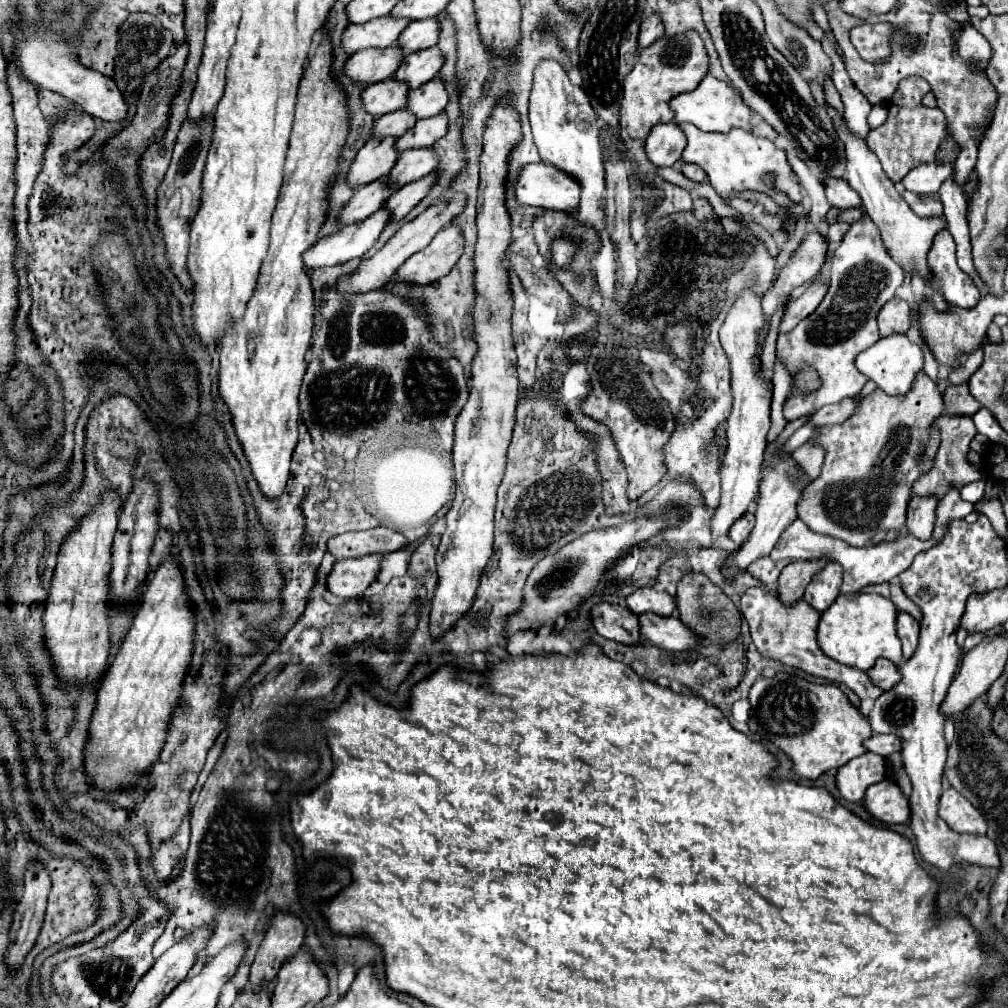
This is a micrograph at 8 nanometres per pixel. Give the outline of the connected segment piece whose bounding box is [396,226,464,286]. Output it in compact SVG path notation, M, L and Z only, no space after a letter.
M446 226L432 238L432 242L426 248L412 254L398 268L396 272L398 282L416 284L416 286L436 282L438 278L446 276L452 270L452 266L458 262L462 246L464 240L460 230L454 226Z

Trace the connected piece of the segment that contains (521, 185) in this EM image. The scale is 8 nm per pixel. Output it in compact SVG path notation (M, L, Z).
M526 164L520 168L514 180L516 200L528 206L542 206L550 210L576 208L580 188L572 184L572 176L556 172L546 164Z

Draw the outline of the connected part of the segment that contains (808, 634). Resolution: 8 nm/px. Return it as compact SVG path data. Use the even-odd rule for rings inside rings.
M750 588L742 594L740 612L748 620L752 640L764 658L782 662L790 668L798 668L806 674L812 674L812 676L818 676L818 678L824 678L824 680L830 680L836 684L846 684L860 700L864 700L864 698L876 700L880 696L882 690L870 682L866 672L848 668L848 666L824 656L824 652L820 652L820 648L816 644L816 628L818 628L820 612L816 612L806 600L796 600L792 604L784 604L780 600L780 594L776 588L768 588L768 590L766 588Z

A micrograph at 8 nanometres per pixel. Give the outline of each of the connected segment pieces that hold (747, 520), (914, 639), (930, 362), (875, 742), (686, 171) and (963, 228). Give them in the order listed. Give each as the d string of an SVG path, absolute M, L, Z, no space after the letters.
M746 512L740 520L736 520L736 522L732 524L732 528L730 528L730 532L728 532L728 538L730 538L736 546L740 546L740 544L748 538L748 532L752 532L752 528L754 528L754 514Z
M898 612L896 630L898 630L898 638L900 638L900 642L902 642L904 658L910 658L912 652L916 650L916 644L918 644L920 624L918 624L908 612Z
M924 343L922 344L922 350L924 350L924 371L933 381L936 381L938 376L938 364L936 364L932 352L928 350L928 346Z
M872 734L866 742L864 748L868 752L880 754L880 756L890 756L892 752L900 750L900 738L894 734Z
M682 164L682 174L684 174L688 180L692 180L692 182L708 184L706 172L704 172L700 166L694 166L694 164Z
M952 176L942 184L938 190L940 202L944 204L944 216L946 216L946 228L954 236L954 242L958 246L958 266L974 278L974 284L978 286L980 294L986 296L986 288L982 280L976 276L974 264L972 264L972 246L970 246L970 236L968 236L968 222L966 222L966 196L962 188L956 188L952 182Z

